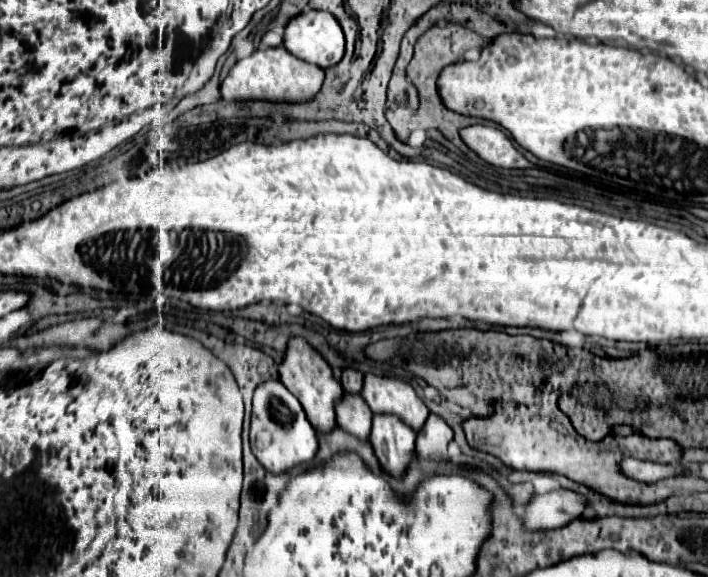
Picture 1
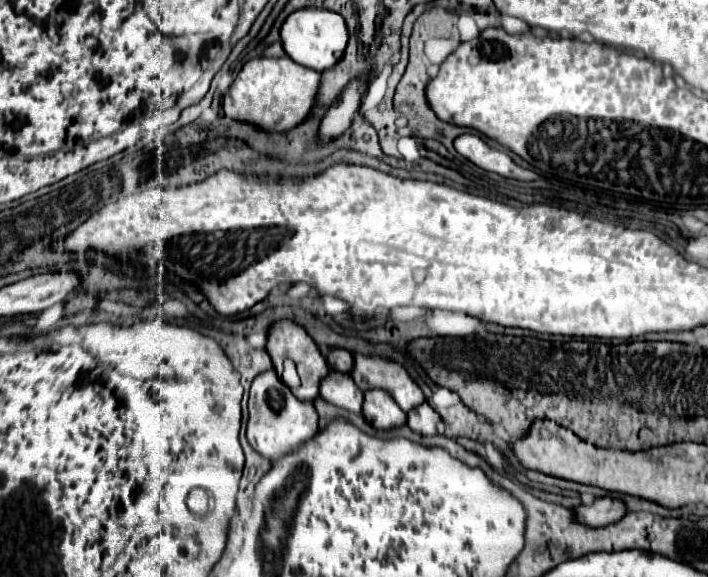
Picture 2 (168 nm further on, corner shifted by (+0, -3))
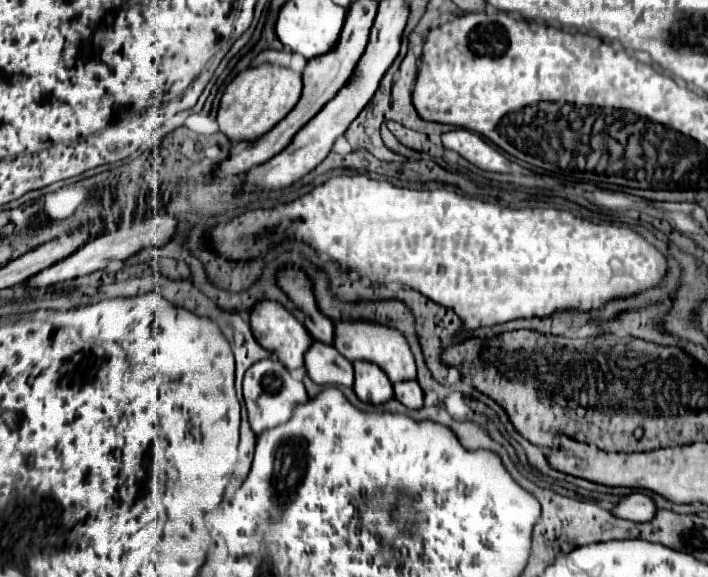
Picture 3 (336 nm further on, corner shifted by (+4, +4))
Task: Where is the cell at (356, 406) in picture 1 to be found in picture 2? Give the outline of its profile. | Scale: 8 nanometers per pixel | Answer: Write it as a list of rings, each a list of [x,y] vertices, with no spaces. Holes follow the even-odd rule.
[[[329,370],[327,376],[321,378],[319,394],[339,408],[347,408],[357,414],[361,412],[363,392],[357,390],[357,384],[349,374],[337,374],[335,370]]]

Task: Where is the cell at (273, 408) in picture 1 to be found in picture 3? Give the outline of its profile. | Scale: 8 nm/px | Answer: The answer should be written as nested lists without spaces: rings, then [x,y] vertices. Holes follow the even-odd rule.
[[[263,359],[247,369],[243,379],[243,397],[249,415],[249,425],[255,435],[261,435],[261,431],[287,423],[293,415],[293,409],[309,401],[303,383],[293,379],[289,371],[281,367],[281,363],[277,363],[277,359]]]

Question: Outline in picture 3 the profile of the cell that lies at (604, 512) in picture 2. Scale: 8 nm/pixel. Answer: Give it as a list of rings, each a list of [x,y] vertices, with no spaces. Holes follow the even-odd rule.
[[[641,493],[627,495],[611,509],[611,513],[617,519],[627,519],[627,521],[637,521],[637,523],[653,519],[653,511],[655,511],[655,503],[647,495],[641,495]]]

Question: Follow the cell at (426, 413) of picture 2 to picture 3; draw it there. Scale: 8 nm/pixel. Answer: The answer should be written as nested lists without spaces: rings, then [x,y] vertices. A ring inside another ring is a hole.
[[[413,381],[413,383],[397,383],[395,399],[401,401],[409,409],[421,409],[423,407],[423,391],[421,391],[417,381]]]

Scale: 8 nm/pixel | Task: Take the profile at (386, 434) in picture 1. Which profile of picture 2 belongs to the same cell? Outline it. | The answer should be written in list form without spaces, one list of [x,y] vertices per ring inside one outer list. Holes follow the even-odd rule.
[[[369,390],[365,392],[363,400],[363,416],[375,426],[375,428],[393,428],[407,422],[407,414],[401,412],[401,408],[385,394],[385,390]]]

